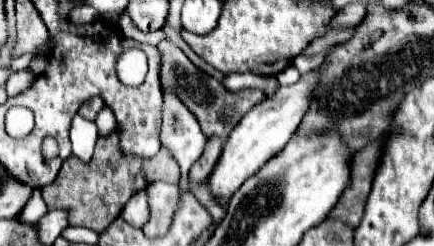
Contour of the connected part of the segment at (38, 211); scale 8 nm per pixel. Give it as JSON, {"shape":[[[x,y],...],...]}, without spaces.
{"shape":[[[34,190],[30,202],[26,204],[26,208],[24,208],[22,214],[18,216],[18,220],[24,220],[24,222],[38,222],[46,212],[48,212],[48,206],[44,204],[44,200],[42,200],[42,196],[40,196],[40,190]]]}

